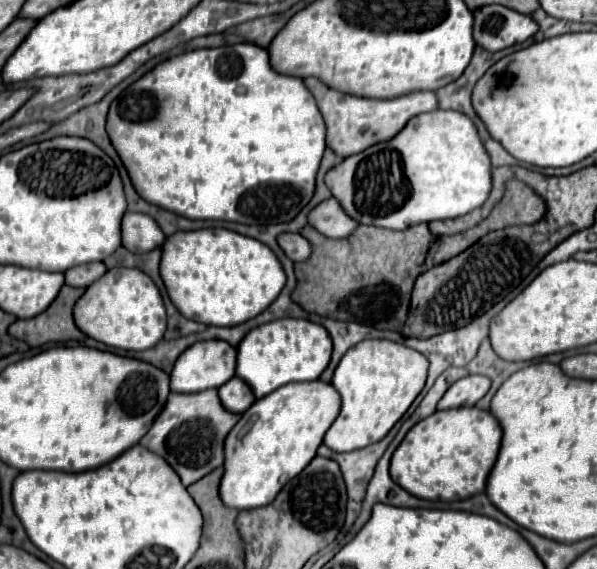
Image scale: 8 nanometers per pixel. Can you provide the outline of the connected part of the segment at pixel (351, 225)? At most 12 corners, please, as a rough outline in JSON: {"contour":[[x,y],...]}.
{"contour":[[329,198],[309,212],[327,238],[349,238],[359,222]]}

